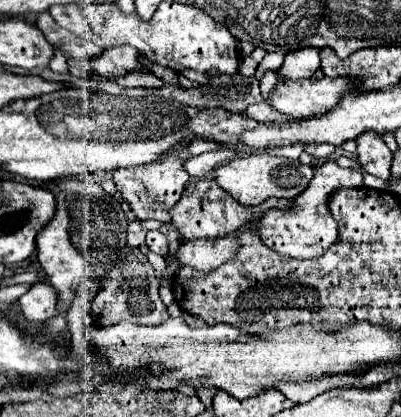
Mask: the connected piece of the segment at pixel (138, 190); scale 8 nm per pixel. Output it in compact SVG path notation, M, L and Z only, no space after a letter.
M166 154L164 160L136 166L136 168L124 168L124 170L114 170L112 180L116 184L116 190L122 194L122 198L130 204L130 210L136 214L138 220L160 220L160 222L170 222L170 208L180 200L188 174L182 168L182 160L176 158L176 154Z

